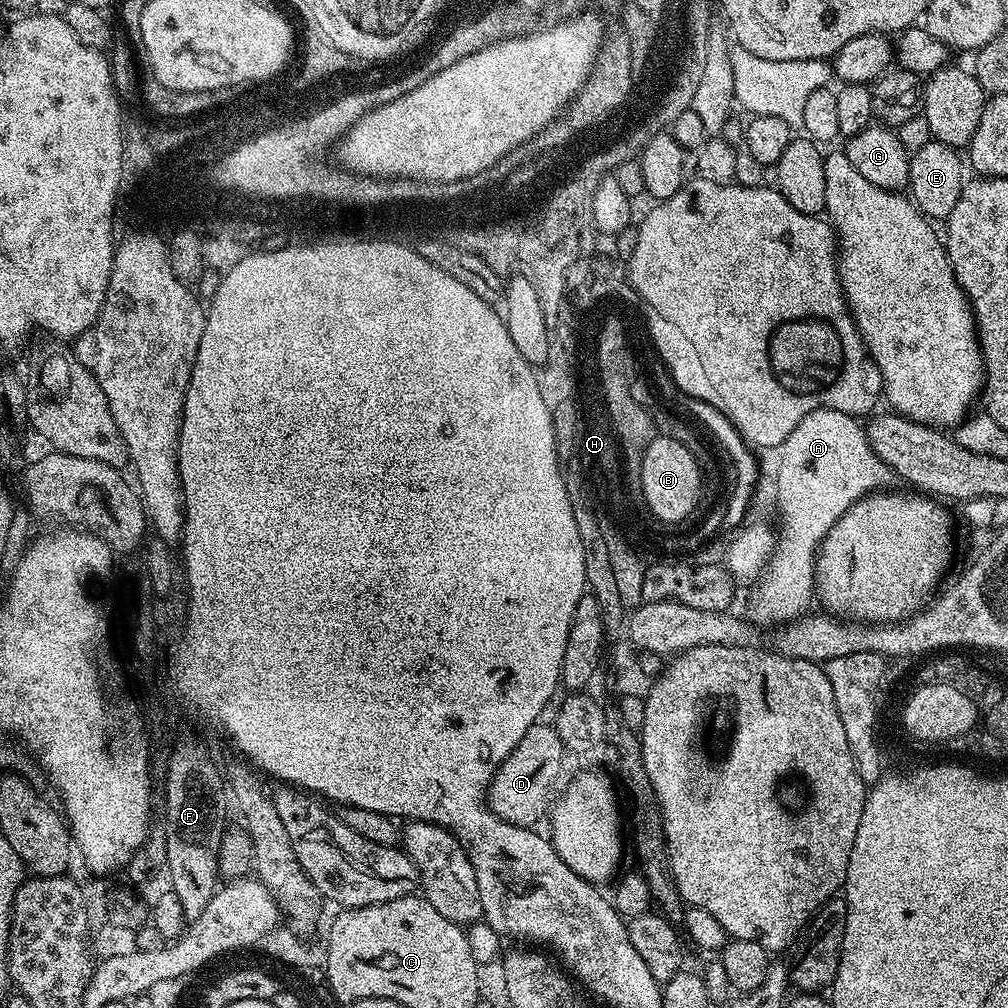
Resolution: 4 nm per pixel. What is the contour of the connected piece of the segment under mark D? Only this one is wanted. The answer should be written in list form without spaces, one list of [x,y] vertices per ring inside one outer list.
[[[538,722],[526,730],[522,742],[510,750],[510,754],[498,766],[488,788],[488,802],[493,814],[507,824],[535,829],[540,819],[545,819],[553,799],[552,787],[560,776],[560,767],[564,764],[566,749],[562,738],[551,723]]]

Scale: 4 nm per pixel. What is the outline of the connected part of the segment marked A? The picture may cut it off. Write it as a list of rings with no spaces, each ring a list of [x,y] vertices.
[[[819,408],[806,414],[781,446],[782,471],[779,473],[779,483],[776,487],[778,496],[774,502],[780,510],[782,524],[778,527],[771,558],[761,572],[759,580],[755,581],[753,588],[756,589],[752,592],[752,601],[748,604],[748,612],[746,611],[747,619],[757,626],[782,626],[807,611],[806,606],[815,591],[816,551],[829,532],[830,526],[858,499],[880,487],[893,487],[893,482],[896,482],[895,472],[887,468],[869,446],[865,427],[855,417],[842,414],[833,408]]]

